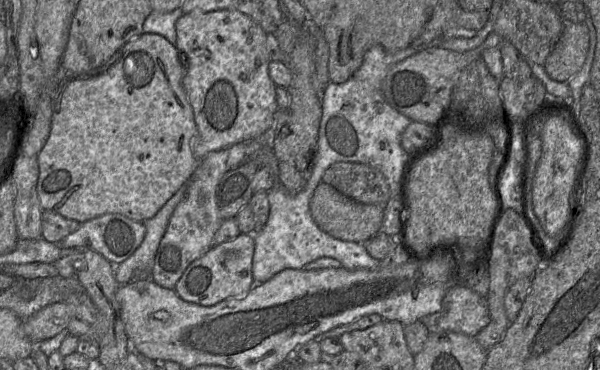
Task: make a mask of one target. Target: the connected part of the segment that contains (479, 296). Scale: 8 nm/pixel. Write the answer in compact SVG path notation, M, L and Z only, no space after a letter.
M451 287L447 290L441 309L421 318L430 332L457 332L475 335L490 322L487 288L473 290Z

